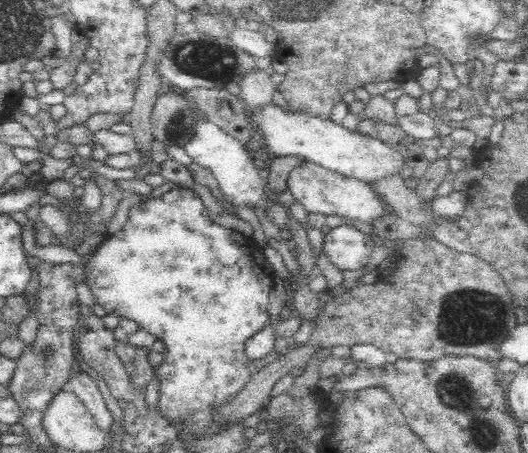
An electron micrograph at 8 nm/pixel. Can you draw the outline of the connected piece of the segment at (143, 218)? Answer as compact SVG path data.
M174 187L163 196L141 201L134 205L128 213L128 221L124 223L124 227L115 235L104 235L100 245L86 257L84 283L90 287L96 303L100 307L104 307L106 313L124 317L124 319L132 319L138 327L145 329L157 339L160 339L165 345L163 358L157 368L152 370L154 378L159 381L159 408L168 414L170 418L180 418L185 414L190 414L190 421L179 425L179 433L190 433L190 431L200 431L209 425L211 421L211 412L214 410L214 403L220 403L224 399L228 399L230 395L234 395L236 391L240 391L252 377L251 367L247 364L250 362L244 354L244 344L256 332L259 332L268 324L273 325L270 315L266 312L268 305L268 293L274 287L274 270L273 267L266 261L263 248L257 245L254 239L250 239L234 230L222 227L216 224L208 216L206 207L201 201L196 191L188 187Z

